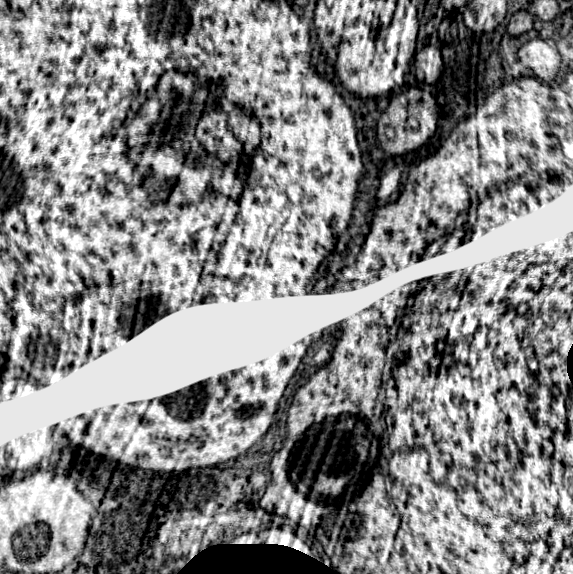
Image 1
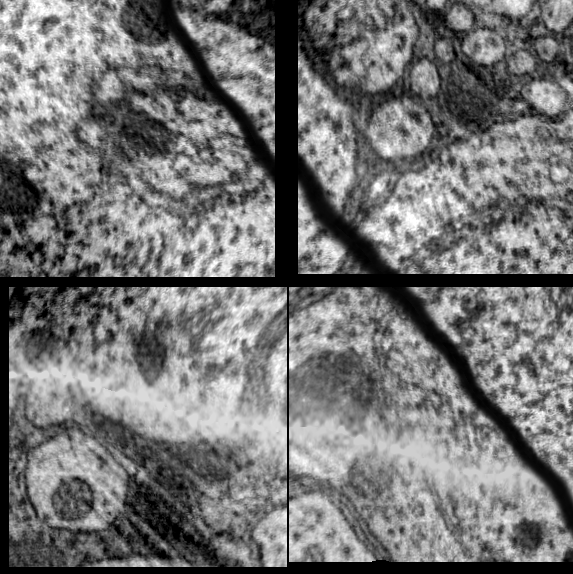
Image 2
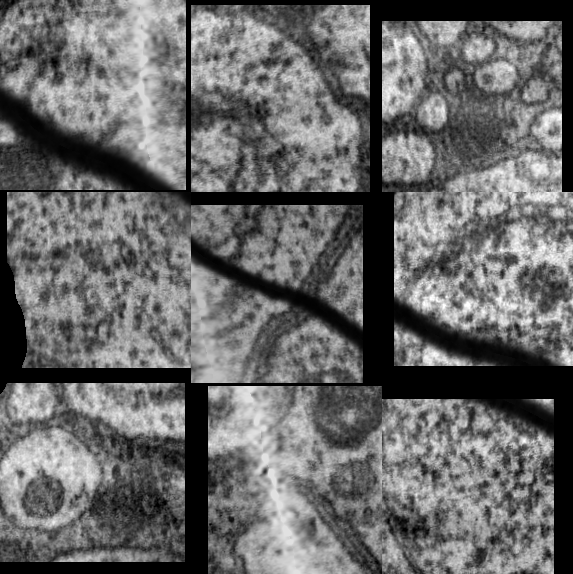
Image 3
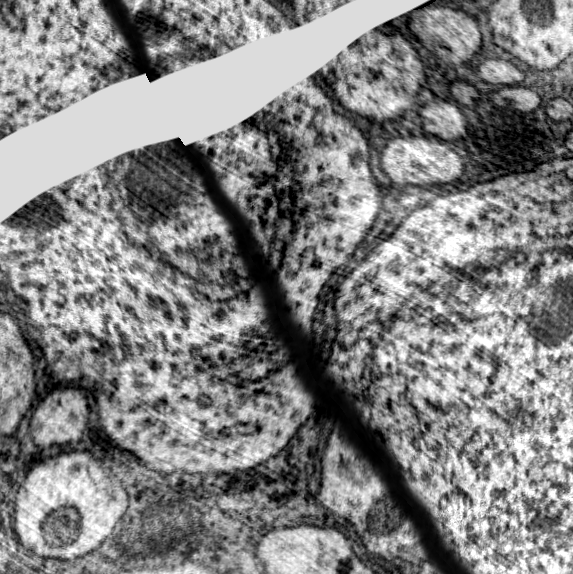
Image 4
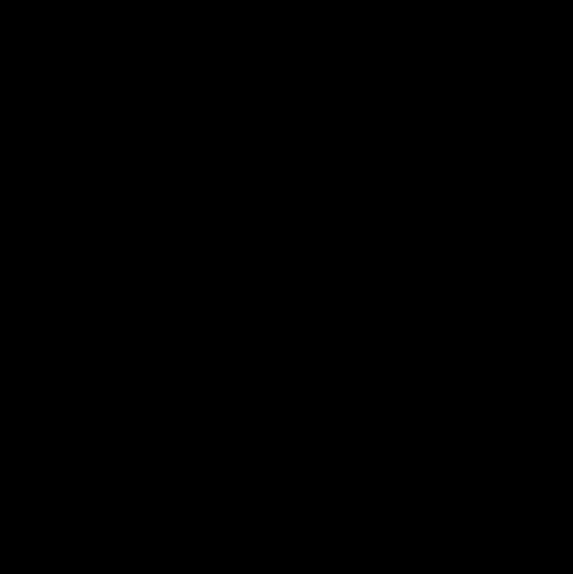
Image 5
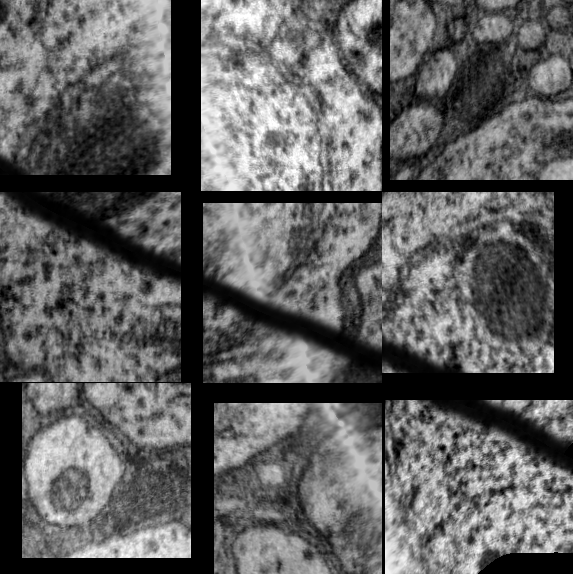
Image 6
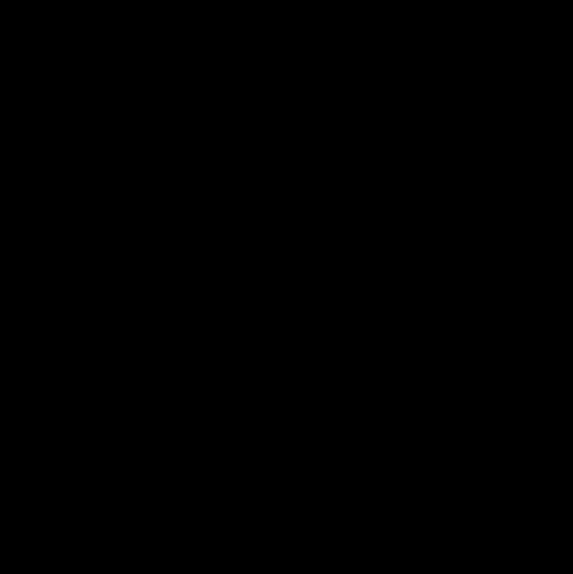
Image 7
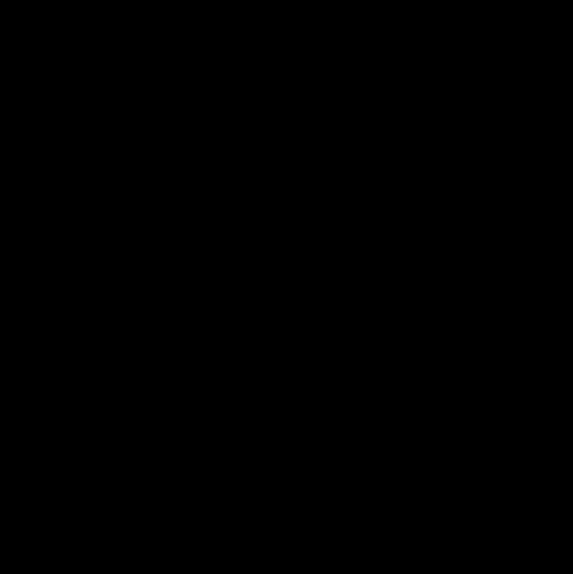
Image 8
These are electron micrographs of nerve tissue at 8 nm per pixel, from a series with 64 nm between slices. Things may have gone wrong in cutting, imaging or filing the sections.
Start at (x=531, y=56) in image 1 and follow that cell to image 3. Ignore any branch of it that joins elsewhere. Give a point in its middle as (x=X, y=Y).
(x=553, y=128)

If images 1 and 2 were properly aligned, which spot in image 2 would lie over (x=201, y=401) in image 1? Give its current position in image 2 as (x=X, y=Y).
(x=166, y=356)

